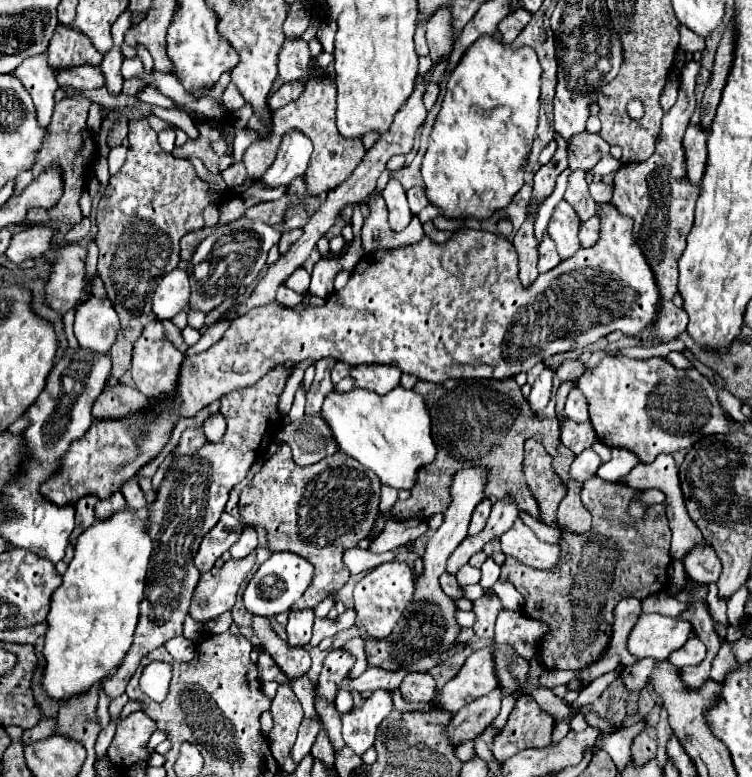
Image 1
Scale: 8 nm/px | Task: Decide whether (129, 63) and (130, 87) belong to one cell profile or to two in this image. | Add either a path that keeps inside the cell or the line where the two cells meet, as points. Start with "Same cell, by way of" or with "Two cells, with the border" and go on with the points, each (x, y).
Two cells, with the border (125, 79), (146, 79)

